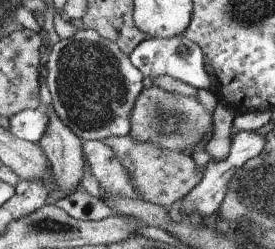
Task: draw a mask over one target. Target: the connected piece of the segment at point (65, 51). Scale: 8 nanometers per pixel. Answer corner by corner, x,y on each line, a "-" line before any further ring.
78,29
70,38
50,47
46,77
52,95
52,110
80,139
102,142
108,137
128,136
135,102
145,86
145,77
130,59
99,33

